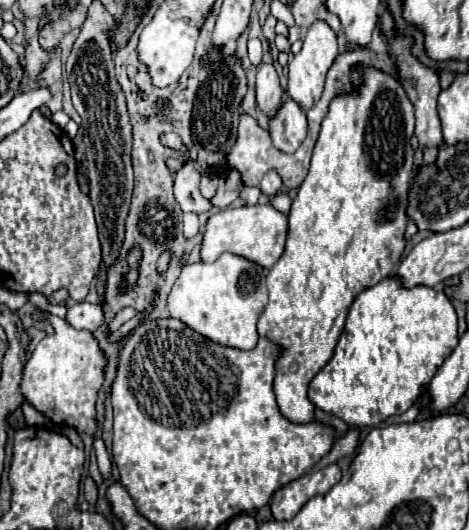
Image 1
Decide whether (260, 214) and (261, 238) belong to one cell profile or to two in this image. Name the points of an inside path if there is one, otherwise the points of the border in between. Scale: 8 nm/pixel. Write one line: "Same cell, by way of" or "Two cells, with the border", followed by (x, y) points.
Same cell, by way of (257, 226)

